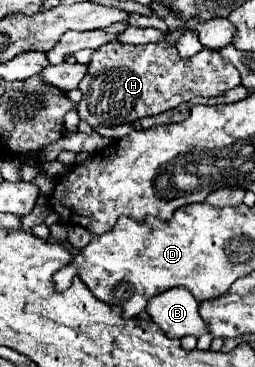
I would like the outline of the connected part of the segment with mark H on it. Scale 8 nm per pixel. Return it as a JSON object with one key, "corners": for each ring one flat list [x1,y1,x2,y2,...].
{"corners":[[115,41,99,47,91,57,89,73,79,83,83,97,77,105,77,113,91,127,123,125,173,109,193,97,217,97,239,83,239,71,211,49,201,49,191,59,183,59,175,47,163,43,123,45]]}

